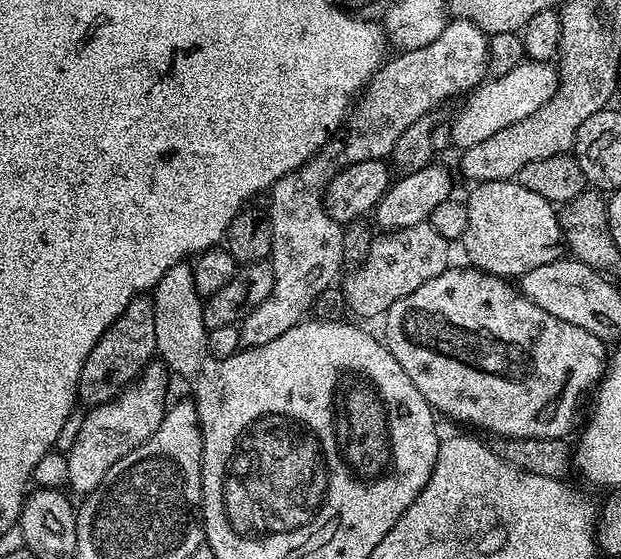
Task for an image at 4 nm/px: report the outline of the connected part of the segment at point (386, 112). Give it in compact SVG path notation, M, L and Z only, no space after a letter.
M452 18L445 25L441 37L437 37L437 41L429 41L429 45L421 45L421 49L404 51L396 56L396 59L388 58L371 78L370 83L363 88L341 130L332 135L308 163L281 177L271 187L269 214L273 229L273 249L269 262L275 278L273 293L269 293L269 297L261 306L253 309L253 313L249 313L249 317L245 317L242 323L238 324L239 338L244 348L260 347L272 343L277 337L281 337L281 333L289 333L293 325L302 323L308 318L317 297L321 297L321 293L325 293L325 289L329 289L340 278L339 270L345 267L344 228L337 221L333 221L333 217L329 217L327 206L323 204L328 181L349 165L374 159L386 160L393 145L397 145L397 137L401 137L401 133L405 133L405 129L409 129L413 121L438 112L438 107L454 95L463 97L474 91L488 78L491 44L487 32L475 25L471 19Z

